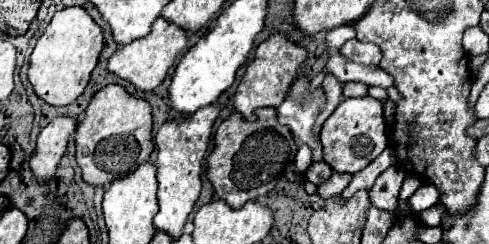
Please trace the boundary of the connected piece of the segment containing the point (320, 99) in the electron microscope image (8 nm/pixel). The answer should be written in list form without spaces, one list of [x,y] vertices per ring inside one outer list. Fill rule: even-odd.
[[[299,76],[285,102],[277,108],[277,114],[281,124],[293,128],[293,136],[297,136],[297,140],[307,142],[313,148],[313,124],[323,106],[325,94],[321,88],[313,88],[307,76]]]

